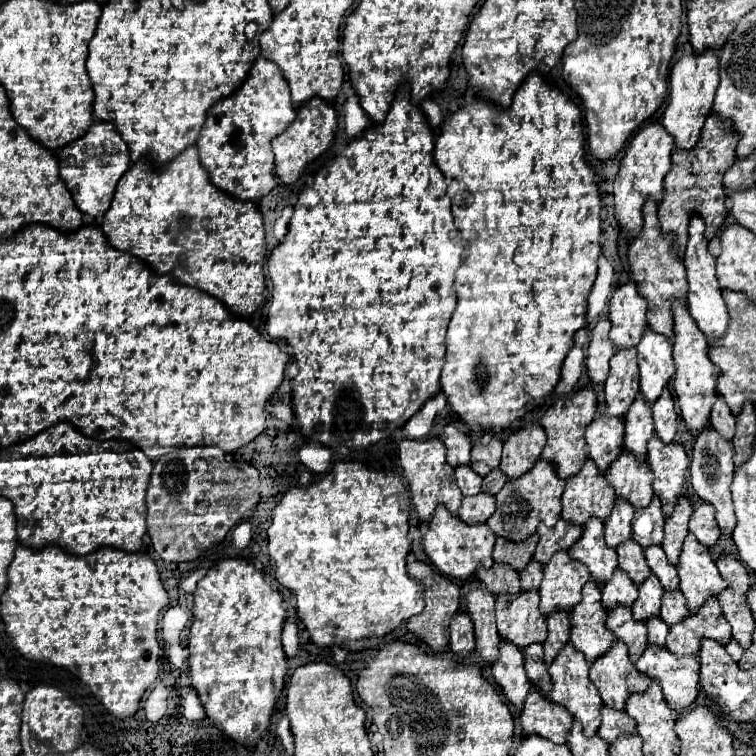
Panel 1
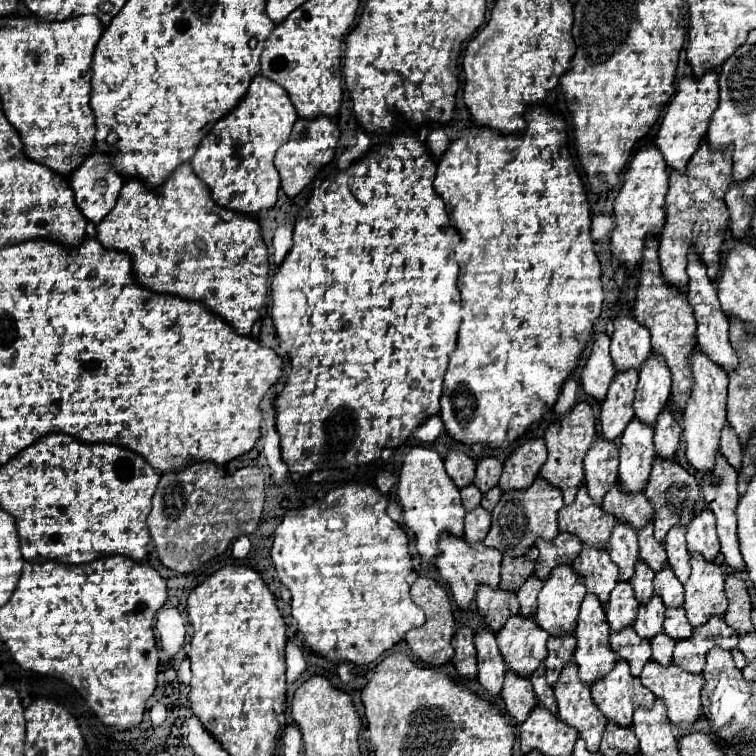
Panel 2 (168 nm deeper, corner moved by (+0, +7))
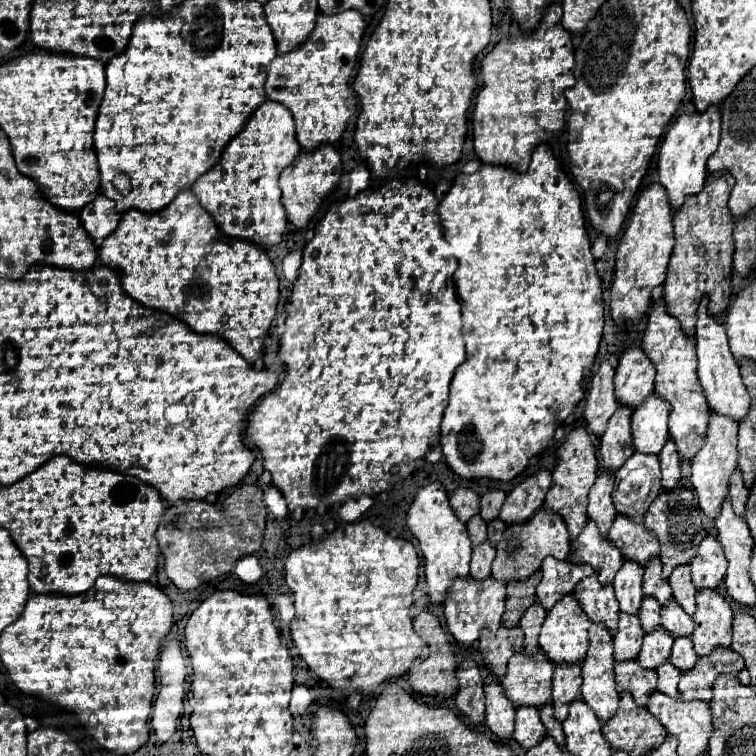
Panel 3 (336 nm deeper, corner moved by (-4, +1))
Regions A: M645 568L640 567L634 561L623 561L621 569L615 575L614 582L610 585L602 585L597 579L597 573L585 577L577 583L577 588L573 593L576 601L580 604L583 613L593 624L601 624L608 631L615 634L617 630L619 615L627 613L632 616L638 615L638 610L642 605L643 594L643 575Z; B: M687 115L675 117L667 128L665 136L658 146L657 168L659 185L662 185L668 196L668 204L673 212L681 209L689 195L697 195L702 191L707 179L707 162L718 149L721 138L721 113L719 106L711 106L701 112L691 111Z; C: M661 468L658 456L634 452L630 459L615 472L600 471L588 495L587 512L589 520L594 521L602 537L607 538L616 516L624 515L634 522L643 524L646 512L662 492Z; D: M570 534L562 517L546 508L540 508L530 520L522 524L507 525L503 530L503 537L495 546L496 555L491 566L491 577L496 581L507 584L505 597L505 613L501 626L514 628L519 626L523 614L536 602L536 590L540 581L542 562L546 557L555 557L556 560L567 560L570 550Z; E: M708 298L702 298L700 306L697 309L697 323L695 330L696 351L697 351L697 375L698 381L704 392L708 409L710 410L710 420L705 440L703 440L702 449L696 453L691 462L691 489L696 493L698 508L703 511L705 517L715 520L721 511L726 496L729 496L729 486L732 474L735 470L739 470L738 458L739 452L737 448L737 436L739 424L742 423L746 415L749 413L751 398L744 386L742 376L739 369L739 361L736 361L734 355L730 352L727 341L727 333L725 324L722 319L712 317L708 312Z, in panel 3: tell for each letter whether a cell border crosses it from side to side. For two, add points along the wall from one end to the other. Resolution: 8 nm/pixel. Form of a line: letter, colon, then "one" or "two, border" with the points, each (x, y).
A: two, border (611, 584), (618, 608), (621, 611)
B: one
C: two, border (612, 473), (613, 489), (611, 501), (619, 513)
D: two, border (539, 570), (526, 580), (511, 581), (507, 584)
E: two, border (711, 414), (729, 416), (738, 424)

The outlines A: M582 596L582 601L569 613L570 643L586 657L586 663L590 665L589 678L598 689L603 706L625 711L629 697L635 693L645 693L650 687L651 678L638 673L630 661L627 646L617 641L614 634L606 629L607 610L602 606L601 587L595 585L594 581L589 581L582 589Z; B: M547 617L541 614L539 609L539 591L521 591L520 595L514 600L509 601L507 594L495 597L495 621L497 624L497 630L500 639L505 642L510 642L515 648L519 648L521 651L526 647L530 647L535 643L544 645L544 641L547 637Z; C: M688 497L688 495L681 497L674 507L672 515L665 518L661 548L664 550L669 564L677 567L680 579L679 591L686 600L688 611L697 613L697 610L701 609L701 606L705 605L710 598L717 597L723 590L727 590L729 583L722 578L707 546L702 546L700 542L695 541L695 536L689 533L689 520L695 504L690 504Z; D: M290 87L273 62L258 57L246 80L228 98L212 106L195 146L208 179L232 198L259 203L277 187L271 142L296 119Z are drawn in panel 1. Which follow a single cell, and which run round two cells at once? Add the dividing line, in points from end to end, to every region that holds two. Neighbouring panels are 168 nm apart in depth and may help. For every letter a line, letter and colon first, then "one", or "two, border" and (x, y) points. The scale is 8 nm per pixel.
A: two, border (617, 641), (603, 654), (591, 665)
B: one
C: two, border (688, 532), (679, 553), (677, 567)
D: one

